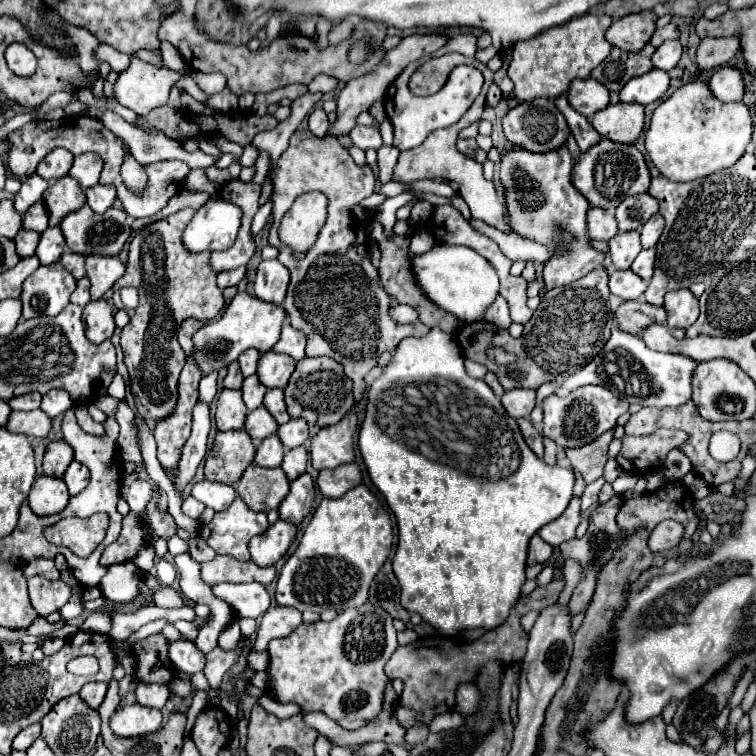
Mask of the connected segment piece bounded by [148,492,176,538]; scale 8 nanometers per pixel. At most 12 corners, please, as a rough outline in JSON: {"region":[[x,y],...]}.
{"region":[[158,492],[148,506],[148,518],[158,536],[172,538],[176,524],[170,514],[160,514],[156,508]]}

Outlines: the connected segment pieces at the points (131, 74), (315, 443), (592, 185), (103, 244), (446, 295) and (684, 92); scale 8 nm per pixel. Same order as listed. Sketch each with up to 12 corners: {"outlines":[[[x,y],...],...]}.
{"outlines":[[[132,56],[114,98],[138,116],[168,102],[181,73]],[[358,416],[320,428],[310,458],[316,470],[354,460]],[[600,140],[572,182],[592,206],[614,210],[648,190],[634,144]],[[90,206],[60,222],[78,254],[116,256],[130,240],[126,212]],[[444,242],[412,256],[430,302],[482,320],[498,294],[496,270]],[[722,66],[654,110],[646,150],[690,182],[752,136],[742,70]]]}

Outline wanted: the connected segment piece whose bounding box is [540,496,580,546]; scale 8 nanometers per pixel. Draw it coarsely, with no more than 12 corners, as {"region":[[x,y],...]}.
{"region":[[574,496],[560,518],[540,528],[550,546],[574,538],[580,498]]}

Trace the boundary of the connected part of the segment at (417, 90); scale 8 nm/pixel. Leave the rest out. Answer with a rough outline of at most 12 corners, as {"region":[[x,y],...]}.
{"region":[[444,54],[424,62],[410,78],[410,92],[436,94],[448,74],[472,58]]}

